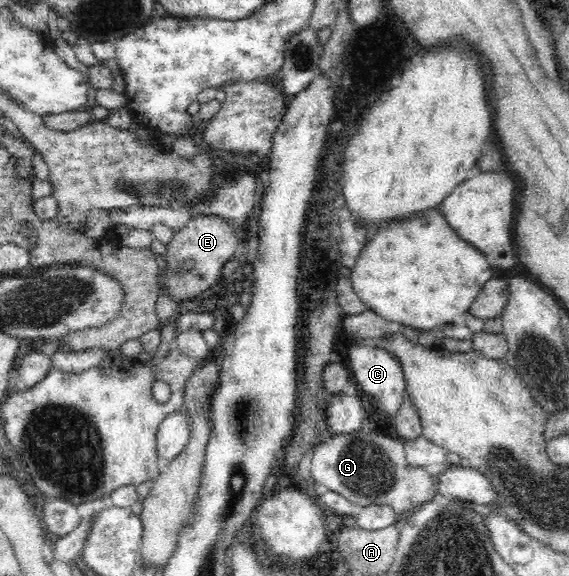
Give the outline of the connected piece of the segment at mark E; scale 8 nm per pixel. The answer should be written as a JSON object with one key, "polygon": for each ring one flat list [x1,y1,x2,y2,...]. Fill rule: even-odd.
{"polygon":[[204,216,191,219,182,230,174,234,172,240,167,244,167,252,163,261,161,261,161,266,158,268,158,274,156,274,156,286,159,294,160,287,166,288,166,293,170,295,172,300,184,301,184,303,201,296,204,291,210,289,218,281,219,277,222,277,221,272,224,263,234,257,234,253,240,251,242,244,242,242,239,242,233,226,230,226,224,218]]}

